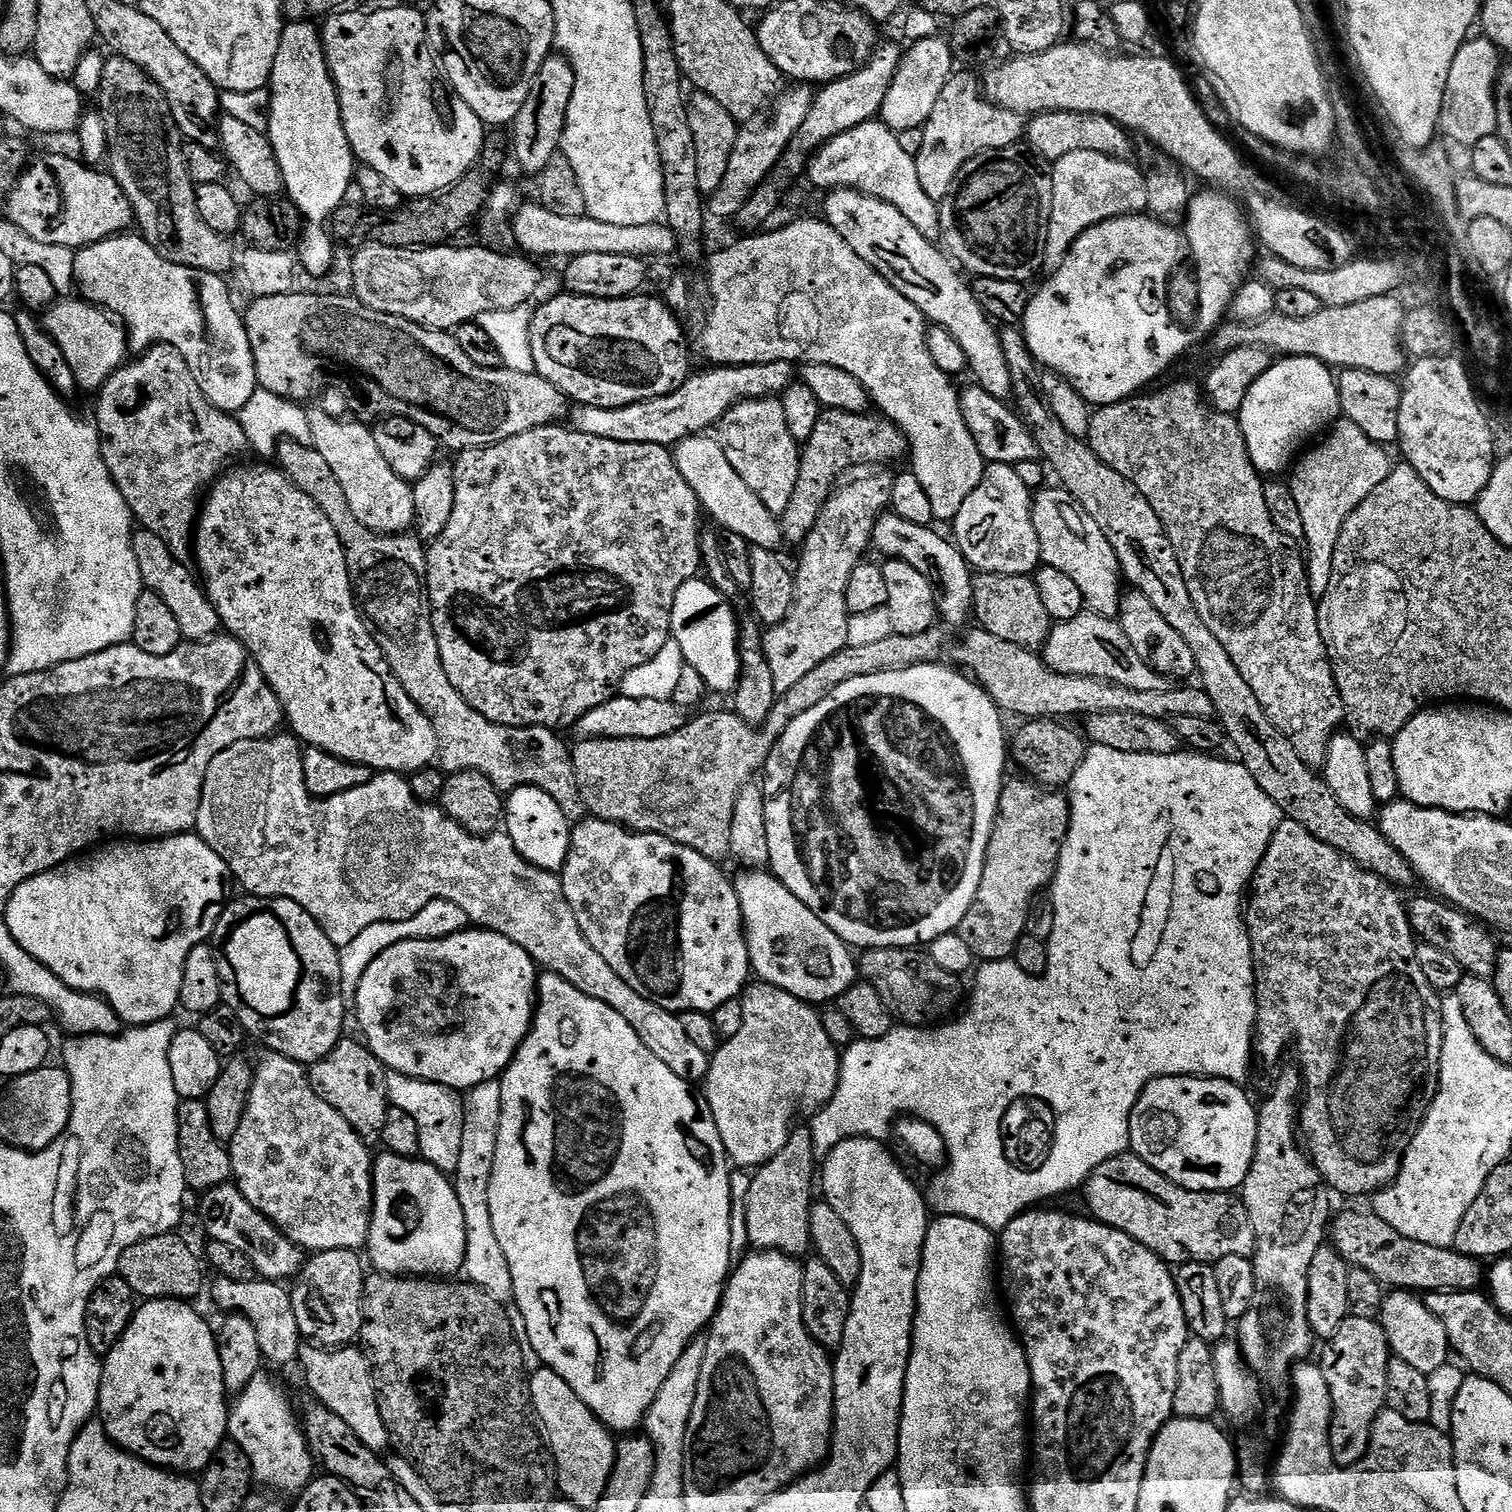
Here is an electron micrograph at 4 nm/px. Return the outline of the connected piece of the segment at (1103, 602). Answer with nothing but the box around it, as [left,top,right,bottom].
[1032,486,1122,618]

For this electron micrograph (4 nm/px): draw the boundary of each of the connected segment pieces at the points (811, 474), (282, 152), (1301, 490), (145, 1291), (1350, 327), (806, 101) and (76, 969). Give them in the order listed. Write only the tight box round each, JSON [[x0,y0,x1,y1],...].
[[782,408,906,546],[266,21,356,278],[1290,418,1394,598],[118,1234,204,1301],[1210,294,1406,378],[706,86,813,220],[2,834,229,1025]]

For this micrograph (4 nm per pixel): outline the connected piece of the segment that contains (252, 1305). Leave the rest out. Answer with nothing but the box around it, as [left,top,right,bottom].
[212,1276,302,1364]

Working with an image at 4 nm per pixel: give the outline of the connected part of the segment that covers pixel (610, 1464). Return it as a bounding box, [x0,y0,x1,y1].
[528,1366,616,1510]

